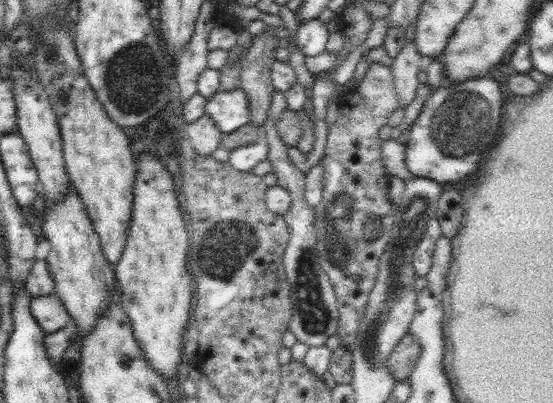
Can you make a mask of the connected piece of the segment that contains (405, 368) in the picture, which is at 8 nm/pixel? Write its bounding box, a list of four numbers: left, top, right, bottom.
[387,332,421,383]

